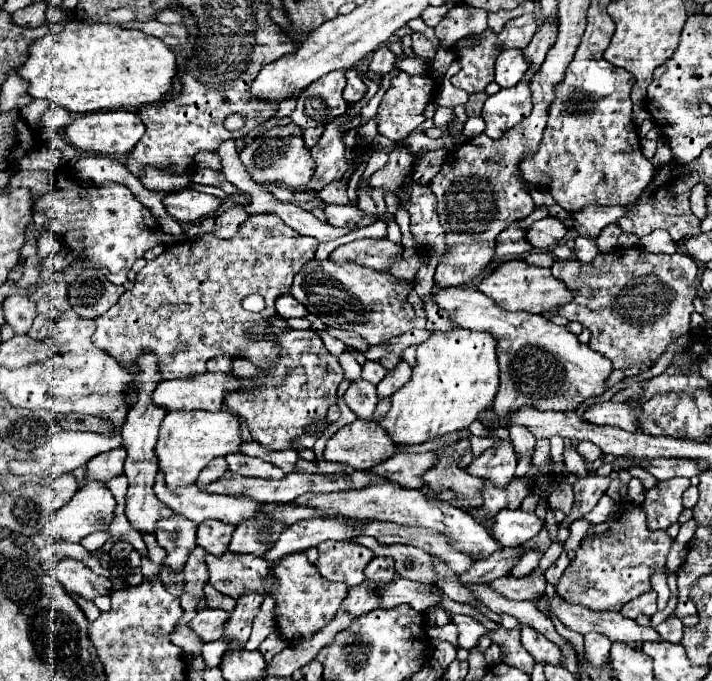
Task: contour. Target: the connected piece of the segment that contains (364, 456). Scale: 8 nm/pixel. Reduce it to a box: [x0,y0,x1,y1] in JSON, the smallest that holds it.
[324,418,394,470]

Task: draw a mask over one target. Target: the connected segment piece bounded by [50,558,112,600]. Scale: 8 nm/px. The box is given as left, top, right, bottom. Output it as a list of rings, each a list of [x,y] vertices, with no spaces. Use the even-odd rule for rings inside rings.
[[[62,558],[52,570],[52,576],[60,580],[60,584],[68,590],[68,594],[80,594],[86,600],[94,600],[98,594],[110,594],[112,580],[98,576],[80,560]]]

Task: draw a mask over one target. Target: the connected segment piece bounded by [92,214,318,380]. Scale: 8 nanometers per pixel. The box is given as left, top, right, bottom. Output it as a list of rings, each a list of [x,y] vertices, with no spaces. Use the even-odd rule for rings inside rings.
[[[254,214],[236,236],[222,240],[216,238],[214,232],[208,232],[196,240],[182,240],[174,244],[166,244],[164,252],[150,260],[134,280],[134,288],[126,290],[118,302],[100,318],[96,318],[96,330],[92,342],[106,350],[116,362],[120,362],[134,378],[140,374],[138,358],[142,354],[156,354],[158,368],[162,380],[186,378],[188,374],[206,372],[206,362],[220,354],[230,354],[232,358],[242,356],[244,360],[260,366],[260,370],[270,370],[272,362],[280,358],[280,346],[272,336],[262,336],[258,340],[250,340],[248,330],[256,326],[270,326],[270,316],[274,316],[276,298],[290,292],[294,274],[302,268],[304,262],[314,258],[318,248],[316,238],[296,234],[296,230],[288,228],[276,214]],[[248,294],[262,294],[266,300],[266,308],[258,320],[244,320],[242,300]]]

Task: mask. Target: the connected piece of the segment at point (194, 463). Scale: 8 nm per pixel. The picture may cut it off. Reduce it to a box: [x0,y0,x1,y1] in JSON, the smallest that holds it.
[156,412,240,488]

